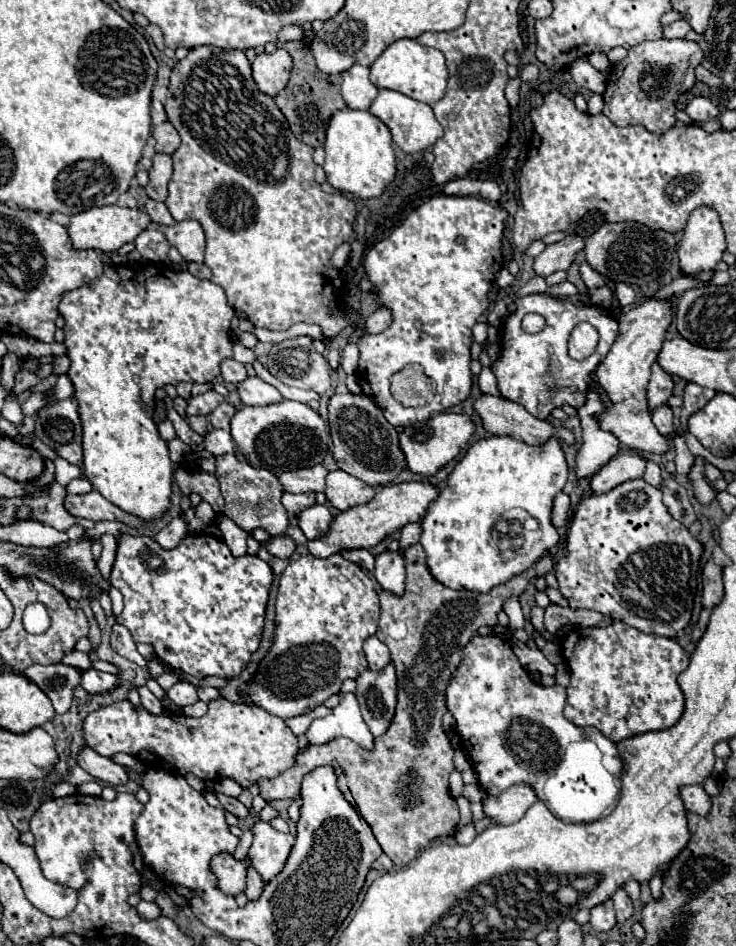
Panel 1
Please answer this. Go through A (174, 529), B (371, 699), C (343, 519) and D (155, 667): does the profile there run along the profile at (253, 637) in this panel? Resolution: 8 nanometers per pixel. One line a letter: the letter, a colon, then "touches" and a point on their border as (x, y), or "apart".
A: touches (168, 549)
B: apart
C: apart
D: touches (164, 662)

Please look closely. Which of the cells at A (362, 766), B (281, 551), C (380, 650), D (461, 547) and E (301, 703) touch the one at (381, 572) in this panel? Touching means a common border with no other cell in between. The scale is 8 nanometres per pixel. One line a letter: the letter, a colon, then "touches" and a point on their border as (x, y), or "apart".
A: touches (404, 582)
B: apart
C: apart
D: apart
E: touches (374, 580)

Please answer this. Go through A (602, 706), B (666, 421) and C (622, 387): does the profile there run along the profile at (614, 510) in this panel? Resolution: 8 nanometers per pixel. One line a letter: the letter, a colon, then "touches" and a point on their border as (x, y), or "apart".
A: touches (642, 631)
B: apart
C: apart

